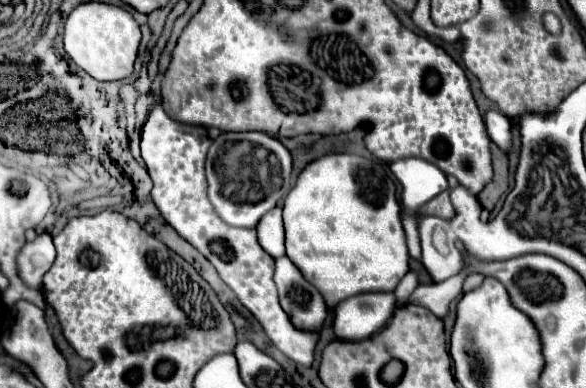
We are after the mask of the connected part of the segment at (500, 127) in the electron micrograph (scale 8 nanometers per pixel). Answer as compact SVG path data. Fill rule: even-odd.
M489 109L489 111L485 113L485 125L487 125L489 137L491 137L503 151L509 151L509 147L511 147L509 119L507 119L503 113Z

